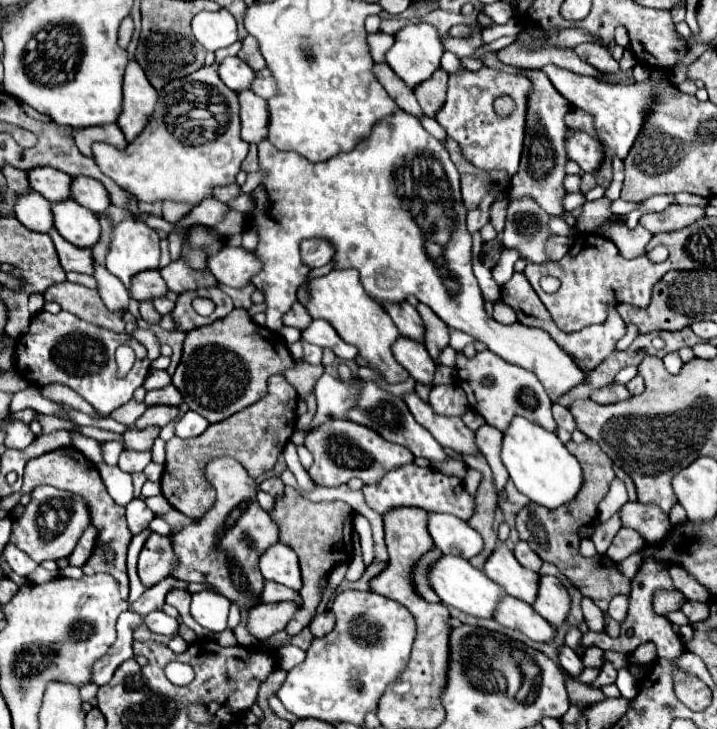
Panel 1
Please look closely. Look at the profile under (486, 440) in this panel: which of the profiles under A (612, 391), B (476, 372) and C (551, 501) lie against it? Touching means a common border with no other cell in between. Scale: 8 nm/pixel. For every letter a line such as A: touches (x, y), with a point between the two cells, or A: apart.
A: apart
B: touches (494, 426)
C: touches (500, 456)

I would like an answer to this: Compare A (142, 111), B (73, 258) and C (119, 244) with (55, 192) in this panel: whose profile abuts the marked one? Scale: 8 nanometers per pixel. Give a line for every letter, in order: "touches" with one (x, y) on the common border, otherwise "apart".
A: apart
B: apart
C: apart

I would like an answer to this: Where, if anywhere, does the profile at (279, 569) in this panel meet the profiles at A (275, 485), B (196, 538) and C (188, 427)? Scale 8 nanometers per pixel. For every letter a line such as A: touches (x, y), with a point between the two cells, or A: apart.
A: apart
B: touches (259, 559)
C: apart

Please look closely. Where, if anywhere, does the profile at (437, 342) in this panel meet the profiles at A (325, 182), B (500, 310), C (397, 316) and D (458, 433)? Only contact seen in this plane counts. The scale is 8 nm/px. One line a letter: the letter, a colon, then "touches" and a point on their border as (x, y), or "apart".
A: touches (436, 314)
B: apart
C: touches (423, 323)
D: apart

